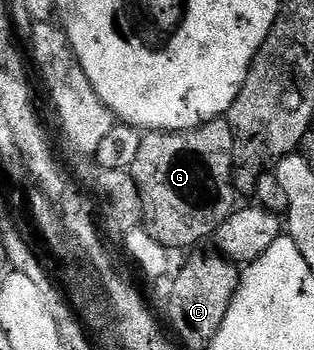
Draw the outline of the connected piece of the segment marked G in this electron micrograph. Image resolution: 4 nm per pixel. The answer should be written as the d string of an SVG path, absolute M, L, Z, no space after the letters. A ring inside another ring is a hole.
M226 118L215 119L188 131L146 132L131 166L131 176L141 195L143 206L142 226L162 247L191 247L202 239L210 240L220 225L236 210L237 192L233 172L235 170L235 142Z

